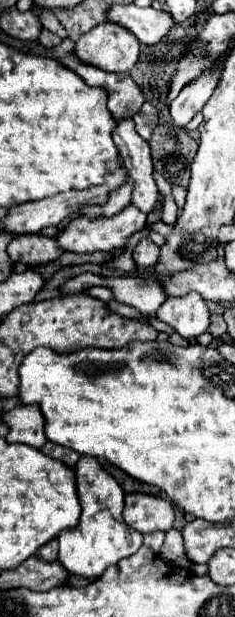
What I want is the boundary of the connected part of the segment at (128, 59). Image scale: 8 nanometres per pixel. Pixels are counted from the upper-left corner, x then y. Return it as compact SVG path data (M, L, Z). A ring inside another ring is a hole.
M104 23L84 33L74 47L74 55L96 69L108 73L130 73L140 53L138 39L116 23Z

